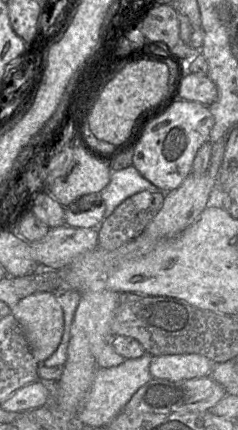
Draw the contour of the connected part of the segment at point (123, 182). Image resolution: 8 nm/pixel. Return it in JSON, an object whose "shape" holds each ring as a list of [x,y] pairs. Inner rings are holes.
{"shape":[[[133,165],[122,170],[111,171],[109,184],[100,192],[106,208],[104,218],[109,217],[125,199],[145,190],[161,192],[159,188],[145,179]]]}

